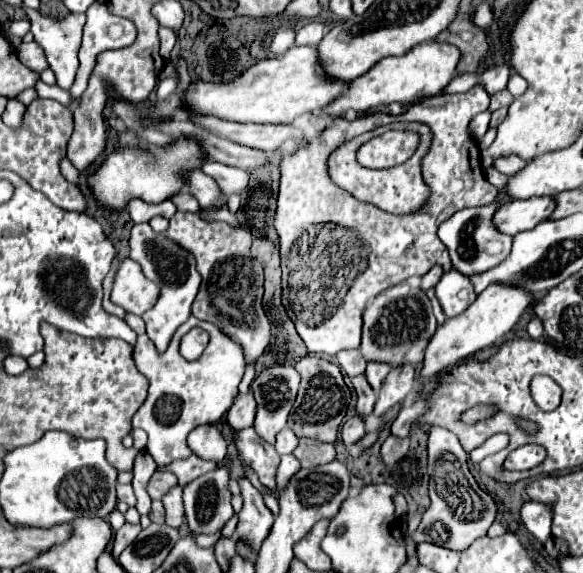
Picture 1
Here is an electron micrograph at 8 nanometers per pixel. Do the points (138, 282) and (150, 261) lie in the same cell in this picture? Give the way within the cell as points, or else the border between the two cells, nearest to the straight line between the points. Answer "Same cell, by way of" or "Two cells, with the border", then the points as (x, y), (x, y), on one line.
Two cells, with the border (129, 257), (141, 265), (145, 276), (149, 280), (159, 282), (161, 287), (159, 301), (153, 308), (147, 310), (142, 317)

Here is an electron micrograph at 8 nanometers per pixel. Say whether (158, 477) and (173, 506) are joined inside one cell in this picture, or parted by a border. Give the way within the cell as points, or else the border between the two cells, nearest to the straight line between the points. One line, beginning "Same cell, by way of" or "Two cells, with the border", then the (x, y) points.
Two cells, with the border (161, 499), (172, 487), (178, 485)

